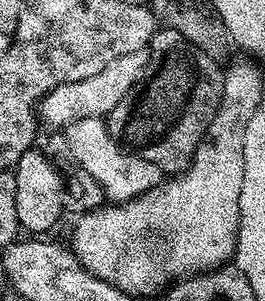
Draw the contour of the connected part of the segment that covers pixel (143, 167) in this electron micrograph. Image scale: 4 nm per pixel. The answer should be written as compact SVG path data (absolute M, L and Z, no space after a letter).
M86 117L69 123L62 130L61 136L67 140L70 160L75 161L97 183L101 183L104 198L108 202L131 201L149 190L155 189L164 180L165 174L157 167L157 163L149 163L149 159L138 157L130 149L124 147L113 134L107 130L108 122L102 117Z

